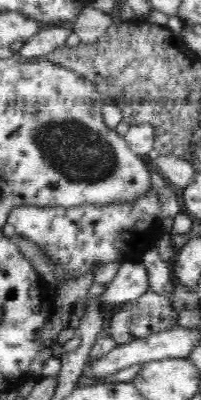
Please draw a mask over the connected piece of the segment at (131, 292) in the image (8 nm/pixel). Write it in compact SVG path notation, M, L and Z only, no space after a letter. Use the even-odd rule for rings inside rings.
M140 262L119 263L116 275L105 288L99 299L102 311L109 316L149 291L148 270Z

